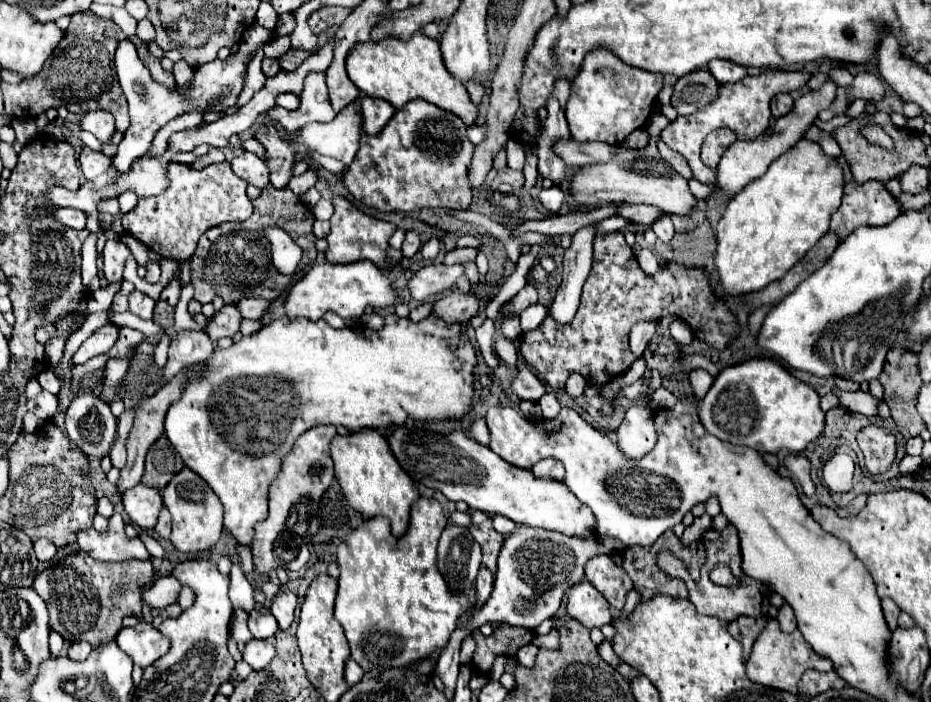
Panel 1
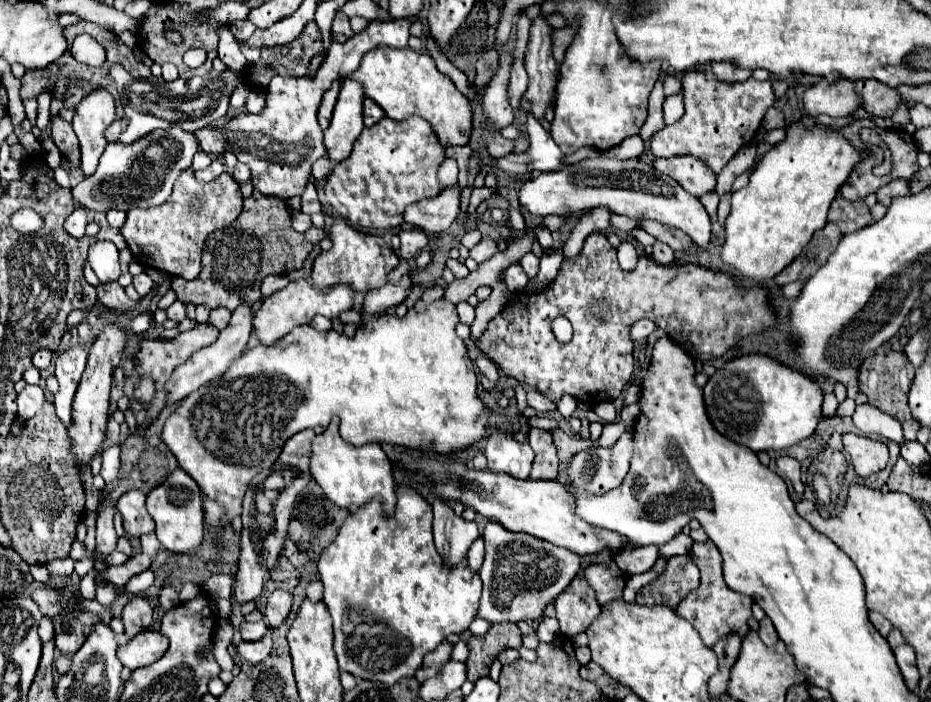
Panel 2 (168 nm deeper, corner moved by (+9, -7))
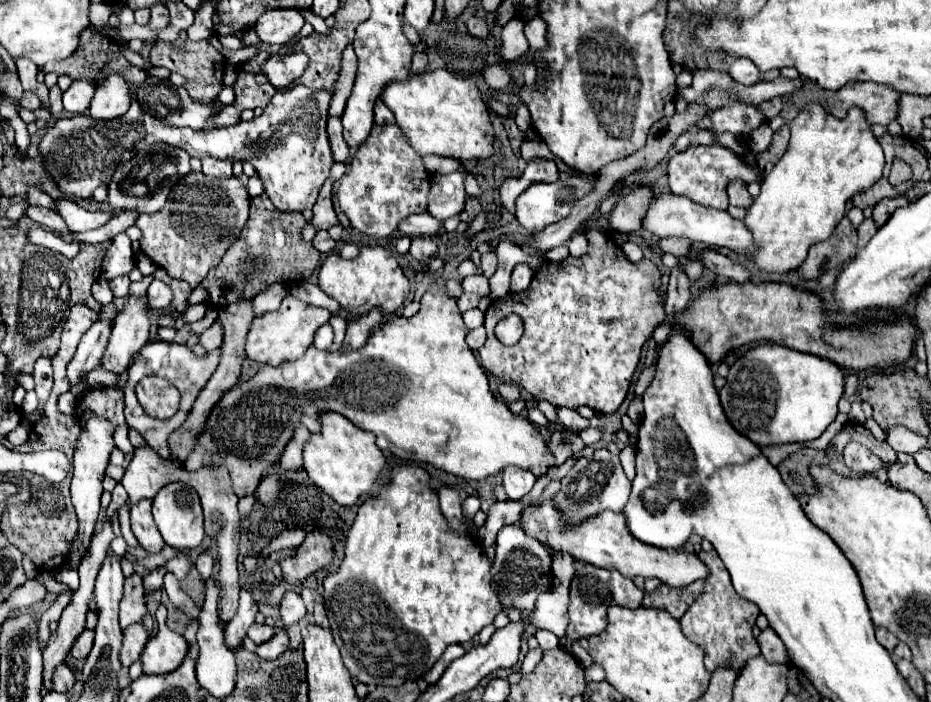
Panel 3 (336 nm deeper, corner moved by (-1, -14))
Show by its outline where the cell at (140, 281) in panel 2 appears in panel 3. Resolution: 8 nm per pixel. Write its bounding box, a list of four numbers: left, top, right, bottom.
[147,280,171,310]

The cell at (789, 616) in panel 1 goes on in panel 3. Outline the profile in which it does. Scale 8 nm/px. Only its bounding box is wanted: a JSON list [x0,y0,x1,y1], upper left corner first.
[757,628,789,662]

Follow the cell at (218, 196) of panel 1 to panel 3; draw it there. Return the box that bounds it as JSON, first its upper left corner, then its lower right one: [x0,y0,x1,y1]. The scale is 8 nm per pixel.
[135,172,251,288]

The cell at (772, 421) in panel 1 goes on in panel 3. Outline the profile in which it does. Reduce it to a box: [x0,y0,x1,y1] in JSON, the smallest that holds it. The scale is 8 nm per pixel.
[719,344,843,448]

